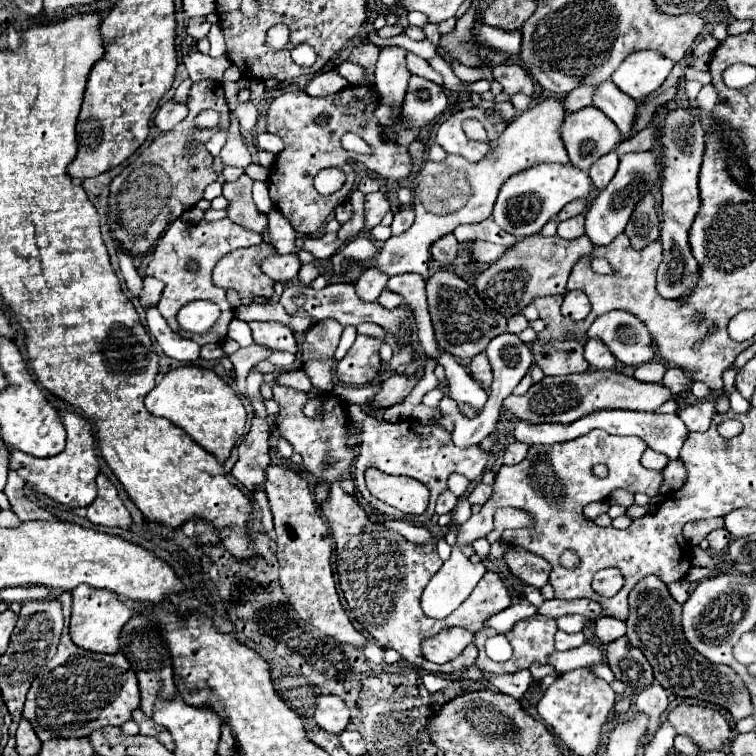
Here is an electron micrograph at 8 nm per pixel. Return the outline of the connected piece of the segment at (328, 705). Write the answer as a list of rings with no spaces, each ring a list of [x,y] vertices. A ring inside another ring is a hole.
[[[324,694],[318,698],[316,712],[312,718],[322,730],[332,732],[332,734],[340,734],[346,728],[346,724],[350,722],[350,710],[340,696]]]

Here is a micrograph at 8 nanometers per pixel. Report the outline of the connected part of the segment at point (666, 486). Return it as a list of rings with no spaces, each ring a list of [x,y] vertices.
[[[672,460],[666,464],[666,468],[662,470],[662,476],[664,476],[664,482],[660,486],[660,494],[670,494],[670,492],[676,492],[684,486],[684,480],[686,480],[686,468],[684,464],[680,464],[680,460]]]

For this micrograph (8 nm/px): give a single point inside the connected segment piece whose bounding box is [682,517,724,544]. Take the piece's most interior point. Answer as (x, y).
(694, 532)

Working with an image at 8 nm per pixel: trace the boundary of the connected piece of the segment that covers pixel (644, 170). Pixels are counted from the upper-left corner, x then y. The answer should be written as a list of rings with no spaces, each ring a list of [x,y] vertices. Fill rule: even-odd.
[[[636,152],[636,154],[622,154],[620,156],[620,166],[616,176],[610,180],[610,184],[598,194],[598,198],[592,202],[592,206],[588,208],[590,212],[586,212],[586,236],[596,244],[596,246],[606,246],[610,244],[618,234],[624,232],[636,204],[640,202],[640,198],[644,198],[644,194],[648,194],[652,188],[660,186],[662,182],[662,164],[656,160],[656,166],[652,168],[652,158],[654,152]],[[652,168],[652,170],[648,170]],[[590,214],[590,218],[588,218]]]

